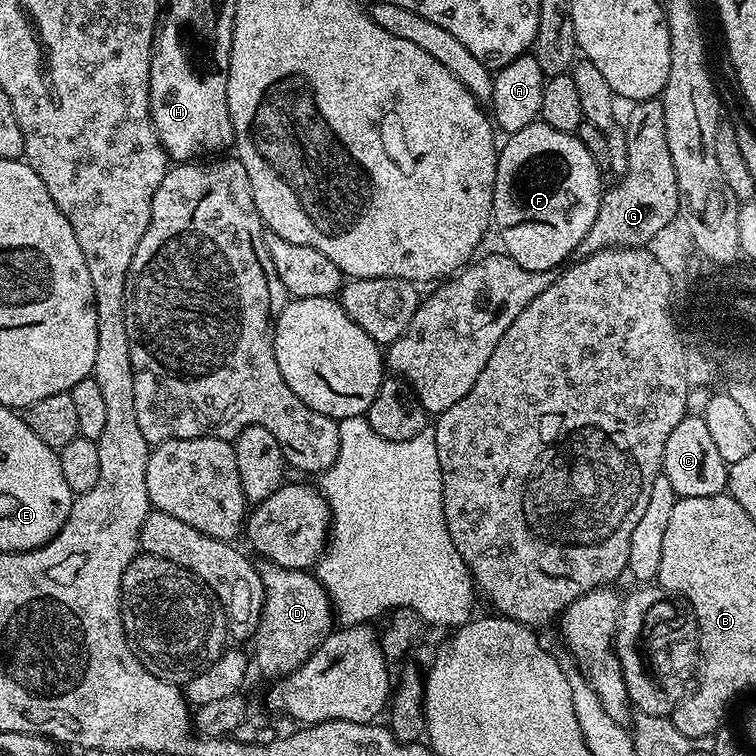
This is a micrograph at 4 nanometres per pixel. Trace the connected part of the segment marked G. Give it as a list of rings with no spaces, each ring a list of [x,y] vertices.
[[[663,99],[638,100],[631,105],[626,120],[627,155],[629,166],[624,176],[615,181],[612,189],[603,193],[598,218],[594,218],[594,226],[582,238],[578,252],[581,257],[590,256],[603,248],[635,248],[647,245],[654,234],[674,219],[681,206],[678,178],[674,174],[674,158],[670,158],[670,146],[666,142],[666,114]]]

